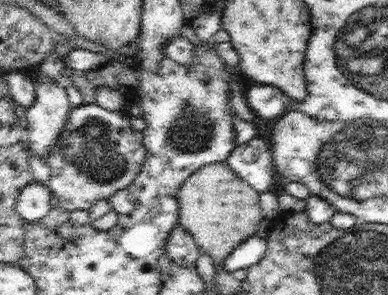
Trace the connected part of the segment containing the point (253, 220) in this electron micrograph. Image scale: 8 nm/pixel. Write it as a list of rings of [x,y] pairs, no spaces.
[[[226,162],[205,166],[190,177],[180,195],[181,225],[192,233],[200,248],[223,267],[228,257],[260,232],[265,220],[262,193]]]

